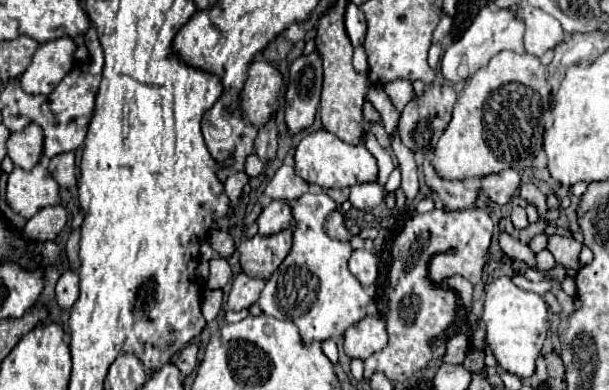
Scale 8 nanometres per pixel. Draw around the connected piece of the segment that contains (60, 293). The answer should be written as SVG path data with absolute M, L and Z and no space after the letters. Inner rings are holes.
M65 272L57 282L55 294L57 294L57 304L63 310L71 310L73 304L77 302L77 296L79 296L79 276L77 276L77 272Z

